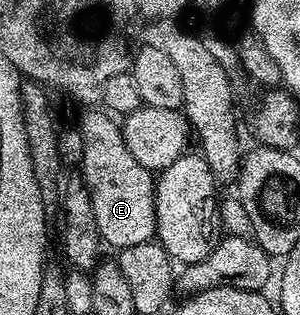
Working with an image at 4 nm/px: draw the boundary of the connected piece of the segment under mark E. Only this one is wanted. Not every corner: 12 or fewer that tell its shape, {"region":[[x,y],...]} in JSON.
{"region":[[114,115],[77,129],[99,239],[152,242],[156,177]]}

